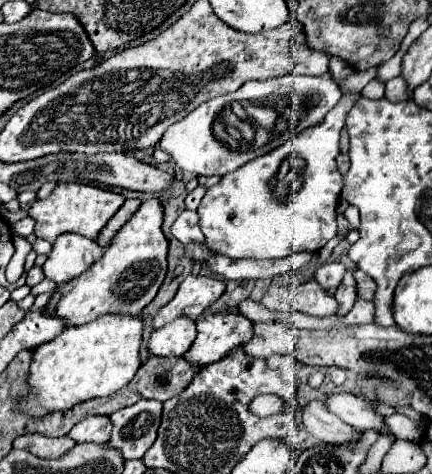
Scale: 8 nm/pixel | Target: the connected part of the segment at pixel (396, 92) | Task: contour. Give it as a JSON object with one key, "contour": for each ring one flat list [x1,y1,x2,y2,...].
{"contour":[[401,75,391,79,391,81,387,81,385,97,389,101,407,101,407,99,411,99,411,95,413,95,413,91,411,89,407,91,407,81]]}

